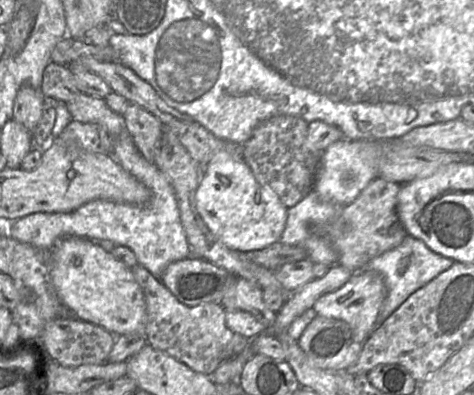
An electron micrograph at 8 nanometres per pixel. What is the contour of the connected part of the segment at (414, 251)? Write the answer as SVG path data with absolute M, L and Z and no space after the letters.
M407 235L394 249L372 258L363 269L375 271L384 279L387 295L380 309L376 328L379 327L412 293L422 288L454 262L430 250L421 240Z

